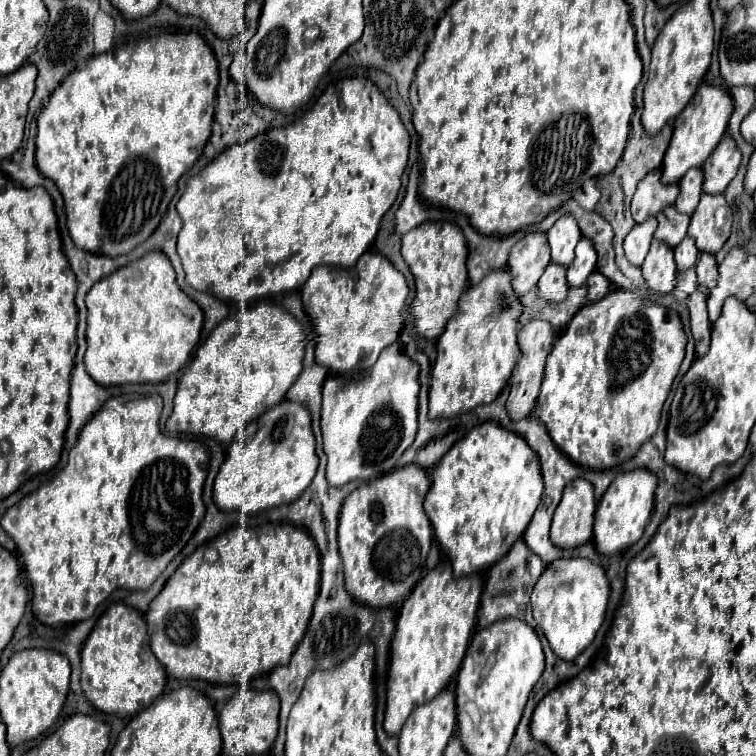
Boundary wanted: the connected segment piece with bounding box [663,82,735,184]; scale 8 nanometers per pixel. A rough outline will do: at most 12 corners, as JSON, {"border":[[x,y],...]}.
{"border":[[703,82],[675,120],[663,184],[703,166],[735,104]]}

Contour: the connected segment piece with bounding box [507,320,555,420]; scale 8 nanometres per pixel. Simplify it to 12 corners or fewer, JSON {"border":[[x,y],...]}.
{"border":[[531,320],[519,328],[521,360],[511,376],[507,412],[531,412],[541,388],[553,326]]}

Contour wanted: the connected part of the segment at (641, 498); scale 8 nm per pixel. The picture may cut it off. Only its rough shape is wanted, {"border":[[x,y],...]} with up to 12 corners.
{"border":[[615,476],[595,512],[599,554],[627,550],[653,512],[657,476]]}

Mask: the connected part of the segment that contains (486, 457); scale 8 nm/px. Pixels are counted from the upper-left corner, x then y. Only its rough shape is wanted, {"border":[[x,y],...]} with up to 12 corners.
{"border":[[495,420],[425,498],[455,576],[491,568],[541,502],[539,456]]}

